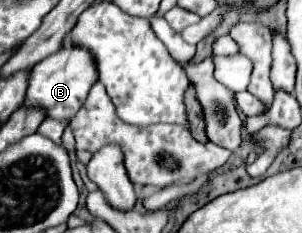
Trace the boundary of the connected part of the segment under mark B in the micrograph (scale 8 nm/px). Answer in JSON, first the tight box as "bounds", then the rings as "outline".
{"bounds":[25,44,99,120],"outline":[[[77,44],[63,46],[57,52],[53,52],[53,56],[47,56],[45,60],[41,60],[41,64],[33,66],[25,104],[43,106],[47,110],[47,116],[71,120],[73,112],[77,112],[77,108],[81,108],[81,104],[85,102],[89,88],[99,80],[97,74],[97,62],[87,48]]]}

